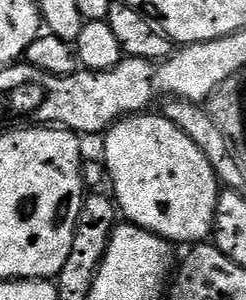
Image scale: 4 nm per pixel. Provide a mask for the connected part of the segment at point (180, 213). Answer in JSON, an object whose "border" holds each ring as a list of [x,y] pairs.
{"border":[[[139,114],[123,116],[115,120],[104,133],[102,148],[106,151],[104,172],[107,177],[114,179],[113,199],[120,209],[121,215],[129,223],[138,228],[148,230],[160,238],[170,241],[171,245],[186,244],[193,246],[205,241],[214,231],[214,215],[216,202],[220,191],[220,181],[208,158],[171,120],[161,114]]]}

